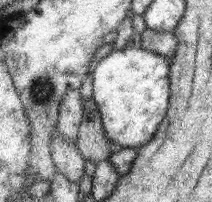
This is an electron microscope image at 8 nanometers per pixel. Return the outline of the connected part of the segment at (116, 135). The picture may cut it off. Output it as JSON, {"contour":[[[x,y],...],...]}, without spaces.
{"contour":[[[138,47],[113,50],[92,71],[92,98],[98,106],[104,132],[115,148],[140,148],[151,142],[170,109],[170,59]]]}

